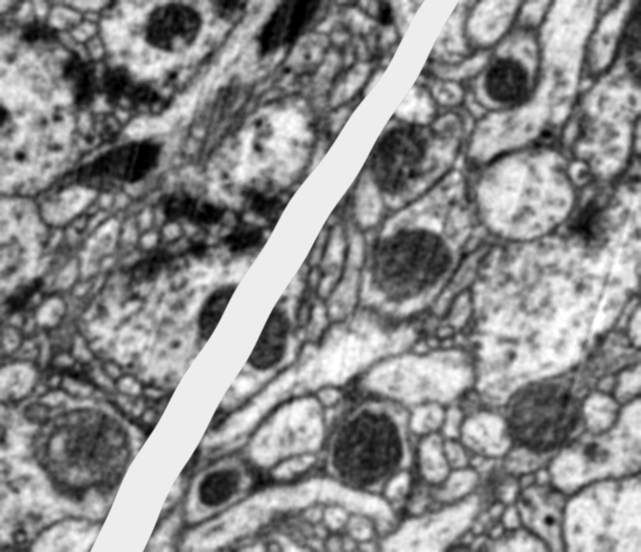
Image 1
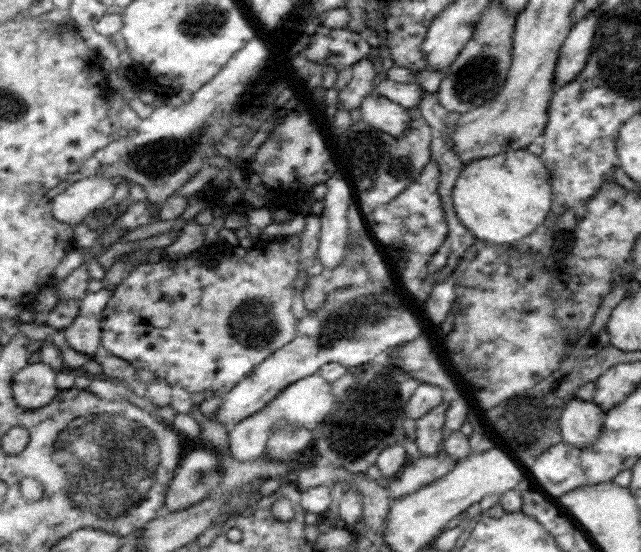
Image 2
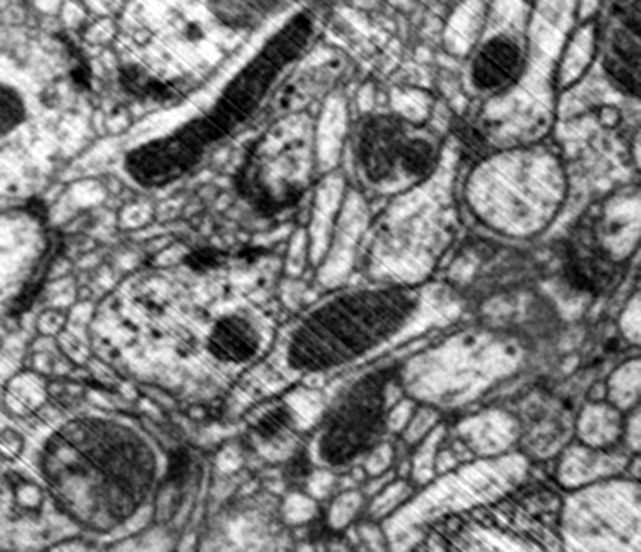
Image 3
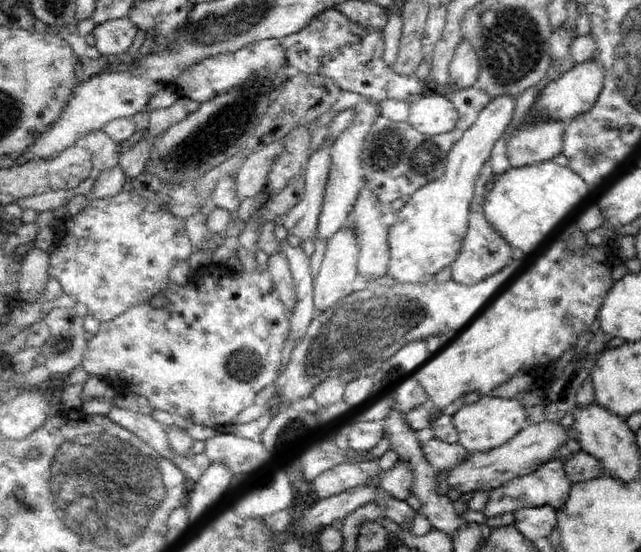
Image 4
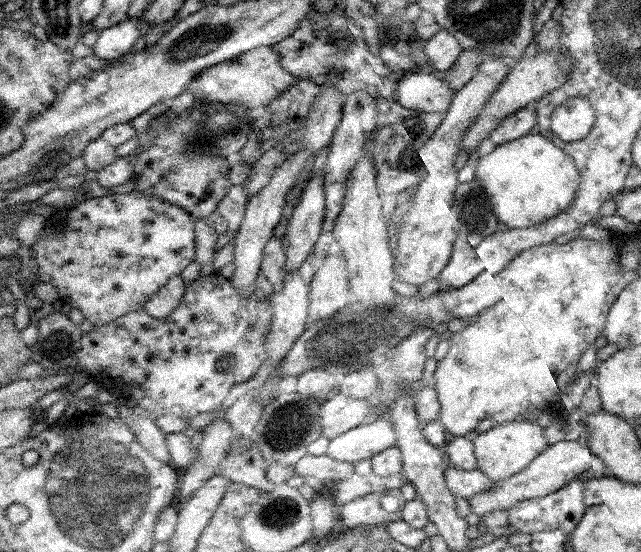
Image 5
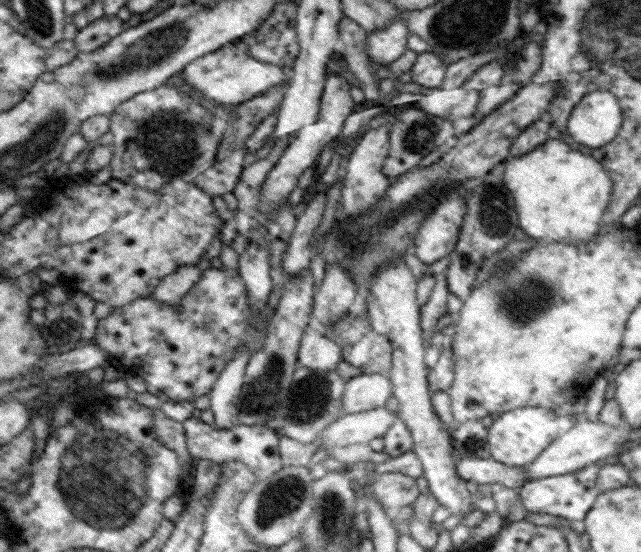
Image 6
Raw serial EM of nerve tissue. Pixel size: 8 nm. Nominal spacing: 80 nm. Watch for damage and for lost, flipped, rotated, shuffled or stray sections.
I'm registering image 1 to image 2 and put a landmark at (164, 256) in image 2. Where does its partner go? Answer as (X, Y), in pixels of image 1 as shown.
(143, 257)

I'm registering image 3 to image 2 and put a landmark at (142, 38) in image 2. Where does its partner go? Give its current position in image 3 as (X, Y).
(128, 47)

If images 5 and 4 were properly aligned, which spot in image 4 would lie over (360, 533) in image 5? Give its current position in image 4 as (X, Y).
(338, 503)

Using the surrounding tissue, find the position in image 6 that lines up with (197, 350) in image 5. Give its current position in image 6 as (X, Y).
(208, 333)

